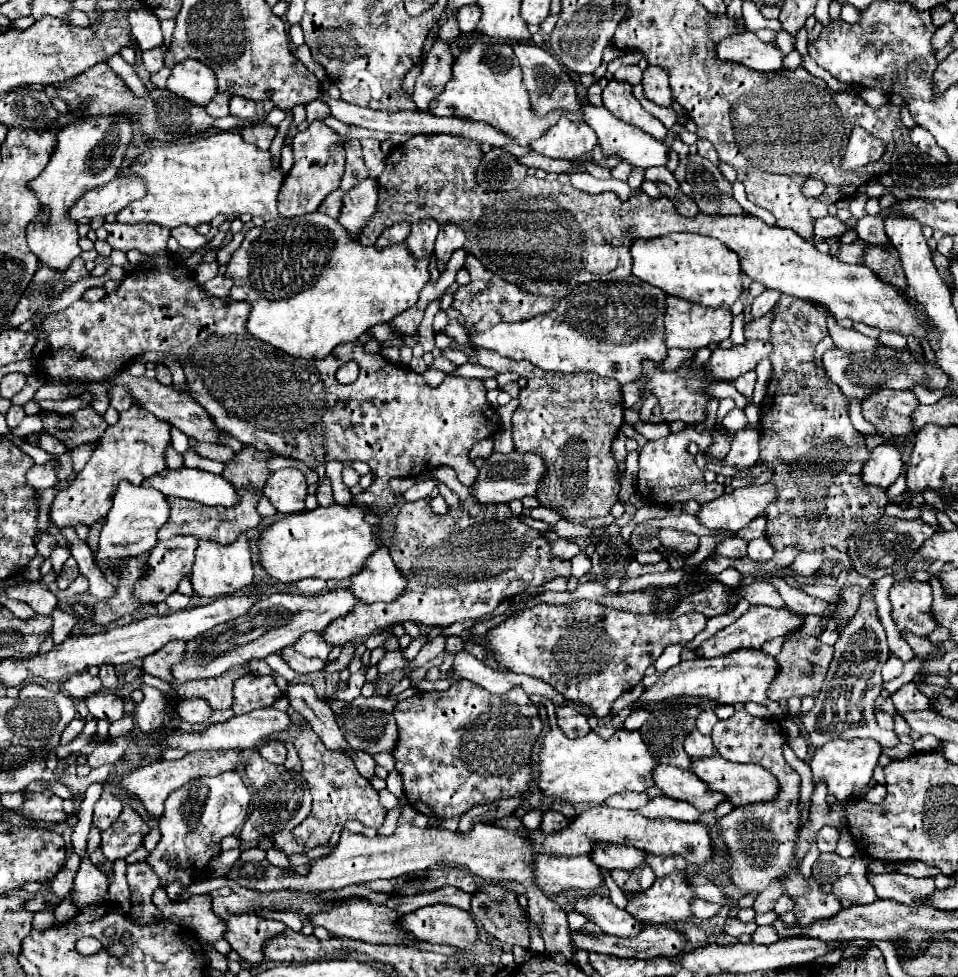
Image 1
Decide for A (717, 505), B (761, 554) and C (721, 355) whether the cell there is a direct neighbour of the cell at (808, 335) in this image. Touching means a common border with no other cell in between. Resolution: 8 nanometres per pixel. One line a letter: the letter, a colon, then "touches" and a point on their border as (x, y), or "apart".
A: touches (775, 496)
B: touches (770, 543)
C: touches (774, 347)

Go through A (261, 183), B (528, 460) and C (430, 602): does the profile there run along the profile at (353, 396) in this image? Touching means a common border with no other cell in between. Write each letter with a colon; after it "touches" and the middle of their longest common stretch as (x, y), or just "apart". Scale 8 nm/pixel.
A: touches (144, 223)
B: touches (475, 478)
C: touches (455, 473)

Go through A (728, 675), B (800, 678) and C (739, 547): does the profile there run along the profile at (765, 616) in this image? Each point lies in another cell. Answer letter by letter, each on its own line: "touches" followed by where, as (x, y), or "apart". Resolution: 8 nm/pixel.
A: touches (728, 653)
B: touches (792, 631)
C: apart

